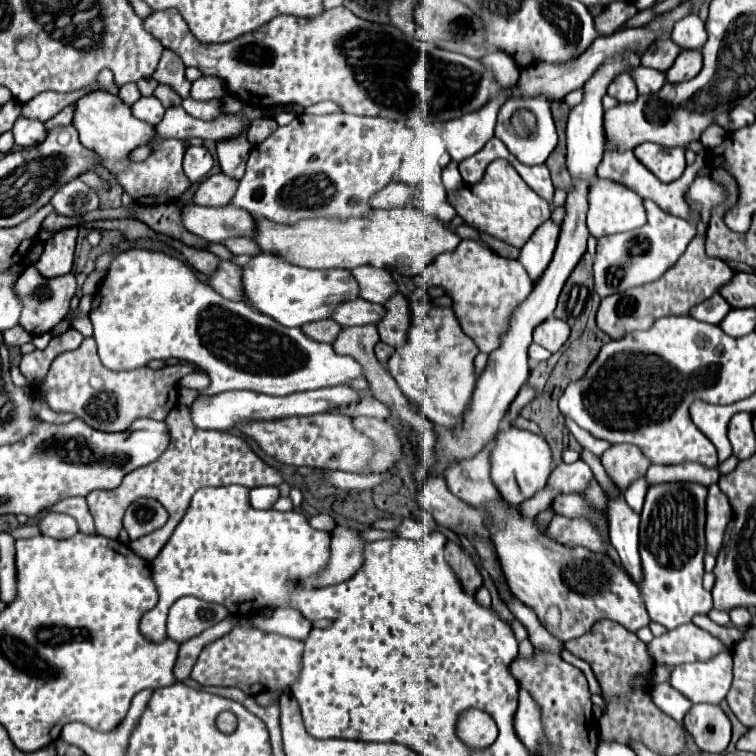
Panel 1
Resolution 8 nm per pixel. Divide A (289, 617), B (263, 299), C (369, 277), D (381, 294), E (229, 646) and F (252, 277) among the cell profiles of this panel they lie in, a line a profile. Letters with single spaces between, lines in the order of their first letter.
A
B F
C D
E

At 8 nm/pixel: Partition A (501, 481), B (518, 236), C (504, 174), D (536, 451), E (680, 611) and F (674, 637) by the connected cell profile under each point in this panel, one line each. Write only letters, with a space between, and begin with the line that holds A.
A D
B C
E
F

